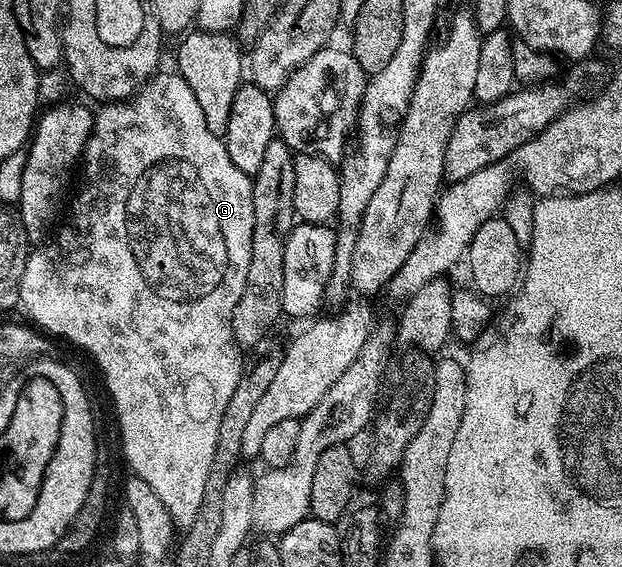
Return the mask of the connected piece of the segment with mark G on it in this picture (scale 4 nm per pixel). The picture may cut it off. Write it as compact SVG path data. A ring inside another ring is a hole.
M175 71L163 73L157 72L151 79L140 88L133 97L129 97L127 101L110 101L101 104L95 110L92 119L92 134L88 137L88 142L84 148L84 156L82 158L84 165L84 177L88 182L80 189L80 194L72 201L72 225L68 225L56 237L56 245L45 244L43 247L36 247L29 252L28 262L22 271L22 279L20 280L20 302L25 311L37 321L35 324L39 326L45 334L53 333L56 337L65 337L68 341L73 341L76 345L81 345L88 353L93 353L96 356L96 361L100 364L102 372L102 380L108 384L108 396L110 398L111 407L118 407L120 415L125 420L125 439L122 440L122 447L125 451L125 459L128 460L128 465L132 468L131 472L137 477L141 477L146 483L150 483L154 495L158 495L158 499L162 499L162 503L170 511L170 519L176 524L177 530L183 531L190 527L190 523L194 523L194 519L198 516L198 507L202 507L202 495L206 495L206 475L210 475L210 463L214 463L214 447L218 447L218 427L222 424L222 411L226 411L226 403L230 403L230 395L234 395L234 387L238 387L238 379L244 373L246 361L243 361L242 350L236 344L232 335L232 312L234 307L238 307L238 299L242 299L242 290L246 288L246 271L250 271L250 243L254 235L254 199L252 198L252 177L247 173L238 171L238 167L234 167L233 161L230 160L230 155L226 151L223 140L214 135L214 131L210 131L210 127L206 127L206 119L202 116L202 106L198 103L198 98L194 96L194 91L190 91L190 83L186 83L186 79L182 79L182 75Z

